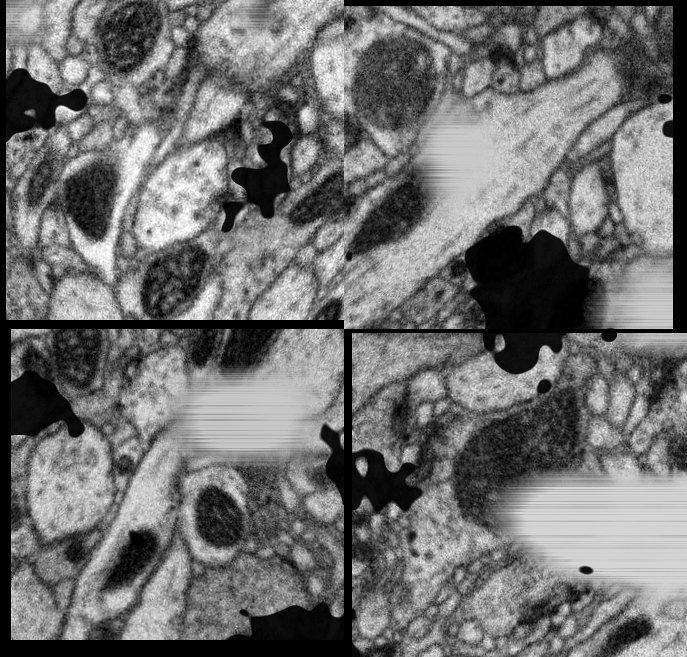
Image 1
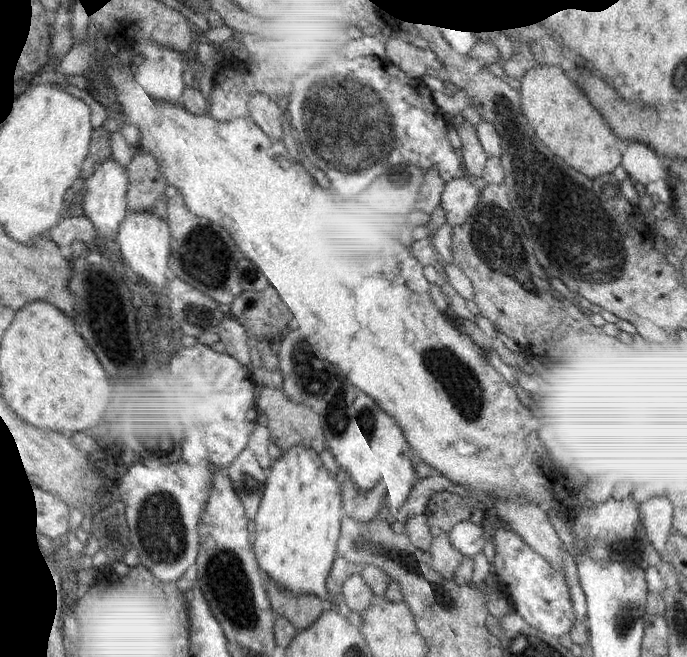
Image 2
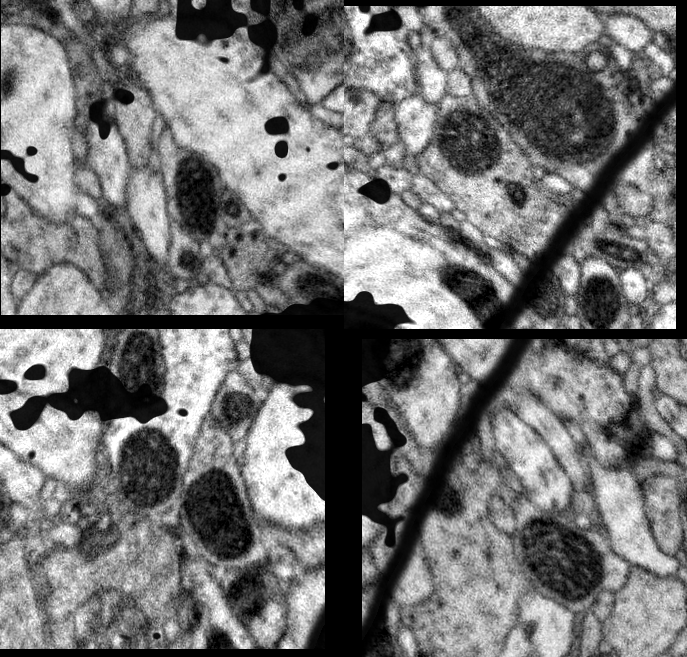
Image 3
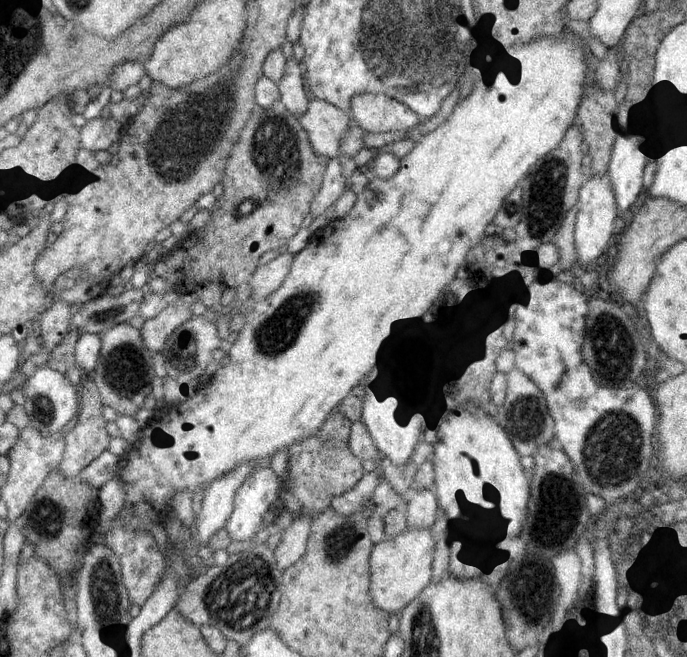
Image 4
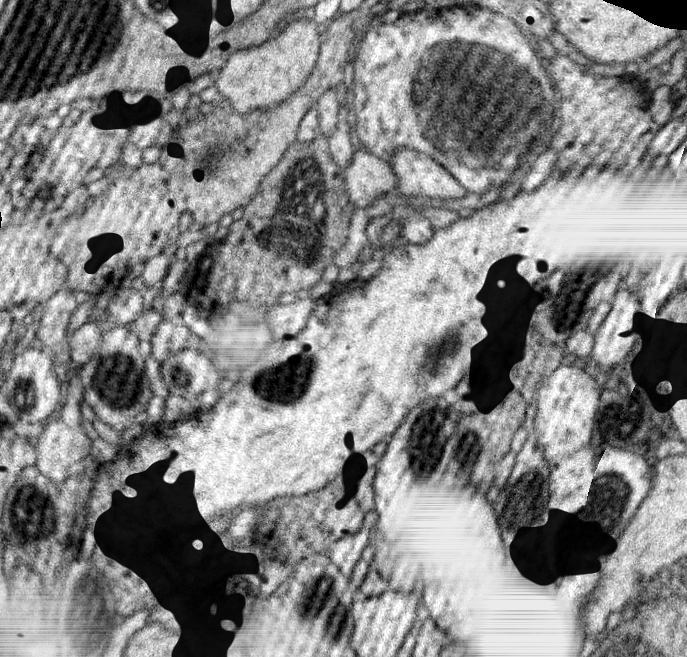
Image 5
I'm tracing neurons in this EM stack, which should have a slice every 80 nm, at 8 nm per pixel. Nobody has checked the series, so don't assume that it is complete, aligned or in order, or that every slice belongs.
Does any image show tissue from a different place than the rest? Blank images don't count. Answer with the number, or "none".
none

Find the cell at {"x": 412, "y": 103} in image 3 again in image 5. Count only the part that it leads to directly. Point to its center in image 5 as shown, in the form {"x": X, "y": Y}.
{"x": 366, "y": 177}

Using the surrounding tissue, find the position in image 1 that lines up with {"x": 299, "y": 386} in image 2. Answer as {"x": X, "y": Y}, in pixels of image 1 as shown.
{"x": 85, "y": 370}

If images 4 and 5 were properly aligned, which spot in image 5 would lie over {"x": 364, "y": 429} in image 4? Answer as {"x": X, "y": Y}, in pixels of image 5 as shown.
{"x": 374, "y": 485}

